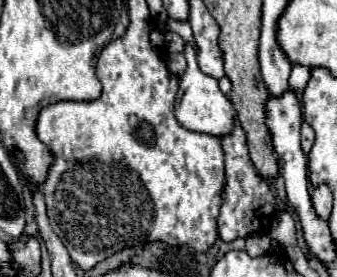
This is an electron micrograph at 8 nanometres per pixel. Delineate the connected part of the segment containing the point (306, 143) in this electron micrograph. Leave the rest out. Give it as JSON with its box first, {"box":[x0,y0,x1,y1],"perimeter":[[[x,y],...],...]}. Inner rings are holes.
{"box":[301,123,315,153],"perimeter":[[[303,123],[301,127],[301,147],[305,153],[309,153],[309,149],[313,147],[313,141],[315,141],[315,131],[311,131],[311,127],[307,123]]]}

